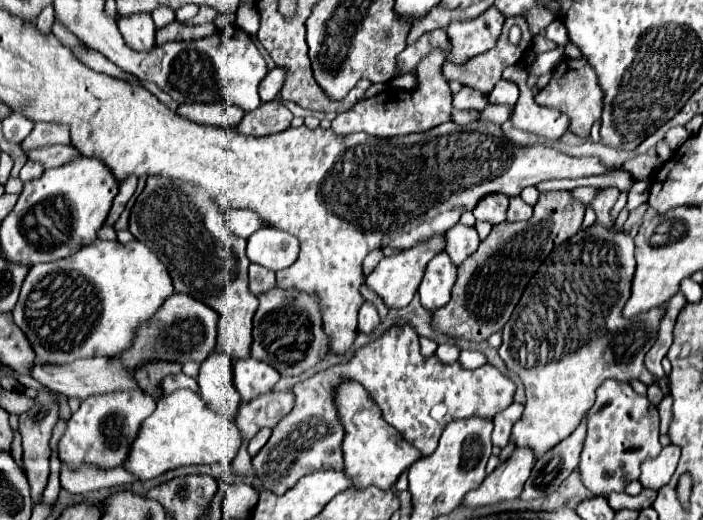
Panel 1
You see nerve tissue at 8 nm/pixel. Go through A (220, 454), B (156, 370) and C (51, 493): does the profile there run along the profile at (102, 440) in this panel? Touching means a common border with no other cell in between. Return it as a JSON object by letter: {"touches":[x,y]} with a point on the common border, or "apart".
{"A":{"touches":[138,432]},"B":{"touches":[147,394]},"C":{"touches":[58,455]}}

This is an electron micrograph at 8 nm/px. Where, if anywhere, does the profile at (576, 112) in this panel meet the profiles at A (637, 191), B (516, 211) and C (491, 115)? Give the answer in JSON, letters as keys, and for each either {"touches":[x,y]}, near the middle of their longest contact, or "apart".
{"A":"apart","B":"apart","C":"apart"}

